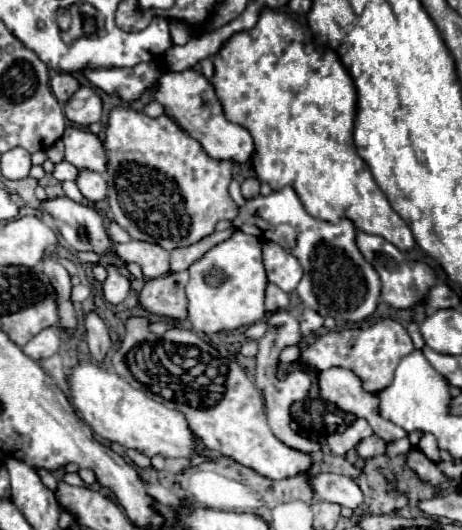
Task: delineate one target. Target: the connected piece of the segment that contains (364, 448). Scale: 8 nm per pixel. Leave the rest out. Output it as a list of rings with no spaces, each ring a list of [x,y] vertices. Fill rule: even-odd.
[[[372,435],[366,439],[361,440],[356,446],[355,450],[362,458],[373,458],[385,451],[385,441],[376,435]]]

